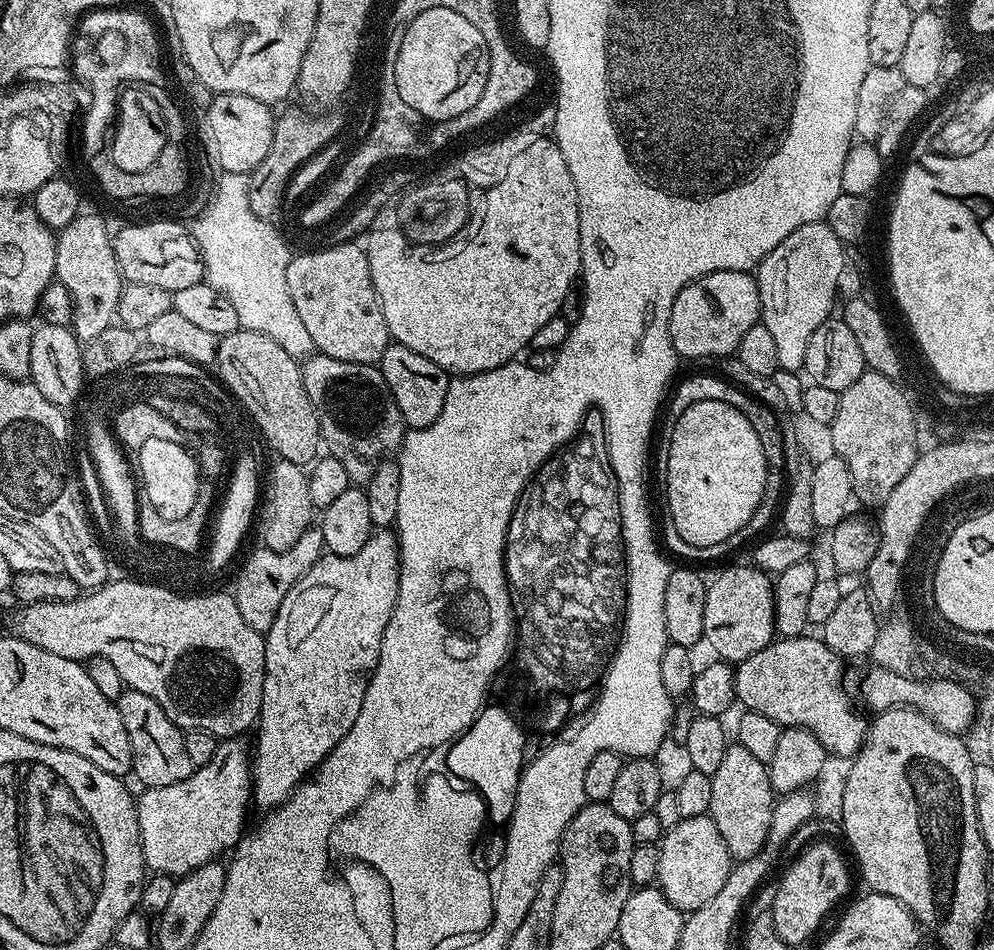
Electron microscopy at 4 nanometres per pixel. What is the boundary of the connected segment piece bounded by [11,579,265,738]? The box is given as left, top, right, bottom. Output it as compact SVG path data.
M116 580L105 583L103 586L89 591L87 594L81 594L75 600L70 602L34 602L25 604L19 610L20 613L12 620L11 631L20 639L38 646L42 650L50 650L50 654L59 654L62 658L79 660L87 662L90 658L101 656L113 664L114 670L124 679L128 688L138 690L142 694L150 694L162 710L166 710L166 718L170 718L182 730L206 730L214 734L217 738L236 738L253 727L259 721L260 707L262 706L262 690L264 689L264 642L265 637L254 626L242 618L242 614L236 605L235 595L224 592L212 592L209 596L200 596L201 594L181 594L160 582L147 582L143 584L140 580Z

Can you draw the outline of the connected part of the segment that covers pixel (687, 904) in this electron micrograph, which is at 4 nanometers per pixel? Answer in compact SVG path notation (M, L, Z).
M711 816L684 818L678 826L667 829L658 844L658 874L656 884L675 908L687 914L706 906L722 886L734 863L730 850L718 834Z

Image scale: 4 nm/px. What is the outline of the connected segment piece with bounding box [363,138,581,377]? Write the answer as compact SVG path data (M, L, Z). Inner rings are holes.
M543 138L533 142L532 145L522 151L510 162L506 176L500 182L483 193L484 213L480 216L480 225L476 233L469 240L456 238L451 242L445 242L439 246L425 246L414 244L399 227L380 228L376 226L367 233L368 244L363 245L364 253L370 266L370 278L374 282L376 297L380 303L382 314L386 318L388 335L393 341L410 350L414 354L422 354L422 358L430 358L434 366L438 366L443 372L453 377L473 376L486 370L501 368L504 364L511 364L516 356L525 347L531 345L534 334L545 324L560 314L560 307L568 292L573 291L575 282L581 275L580 270L580 211L578 210L578 194L574 190L574 178L570 178L570 166L566 166L566 158L562 158L562 150L556 145L555 139Z

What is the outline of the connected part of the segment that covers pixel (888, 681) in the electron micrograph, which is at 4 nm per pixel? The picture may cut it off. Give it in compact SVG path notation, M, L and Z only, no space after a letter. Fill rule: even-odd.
M872 666L869 672L864 672L857 678L856 692L866 707L873 708L873 713L879 714L887 708L897 706L916 708L942 730L957 734L964 734L964 731L971 726L972 719L976 716L976 702L978 702L977 697L963 689L958 682L899 677L898 674L879 666Z

